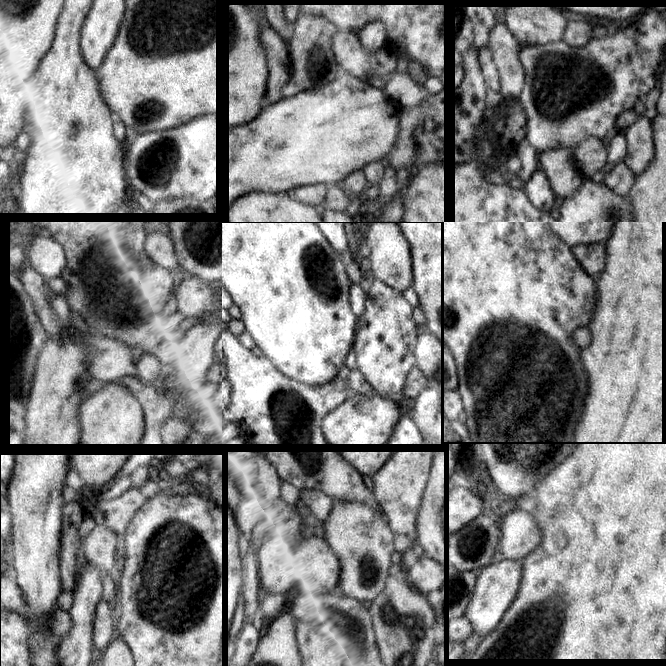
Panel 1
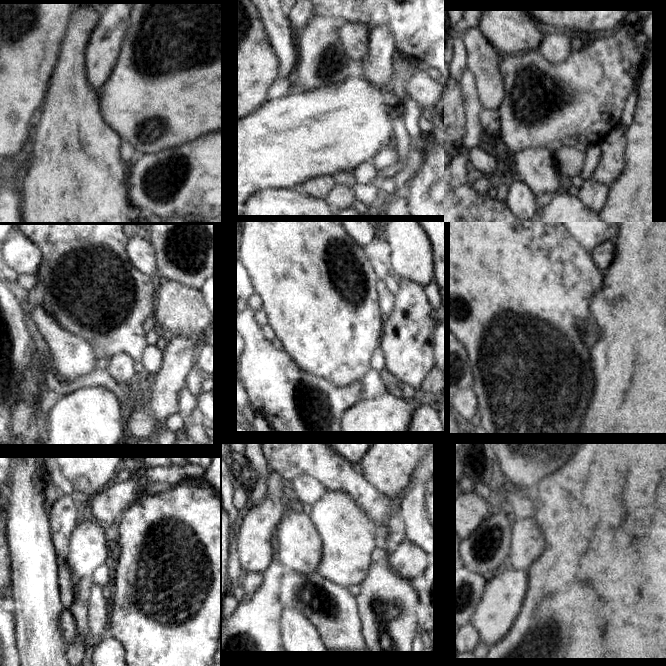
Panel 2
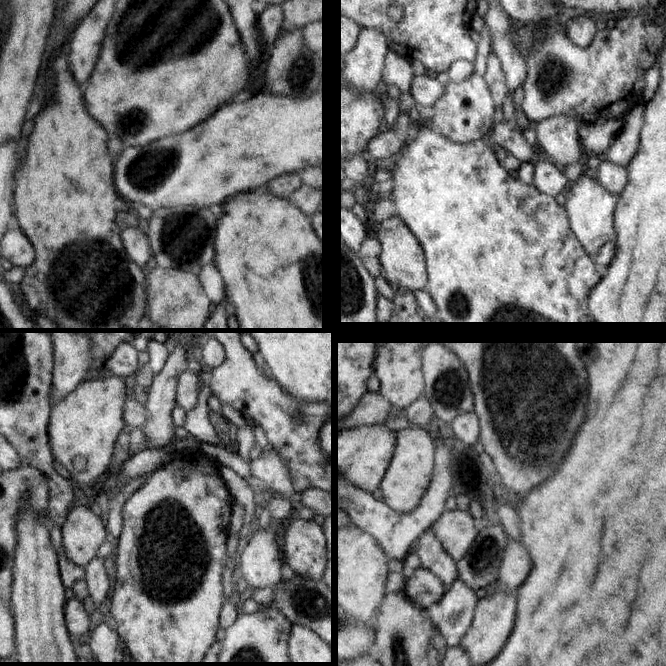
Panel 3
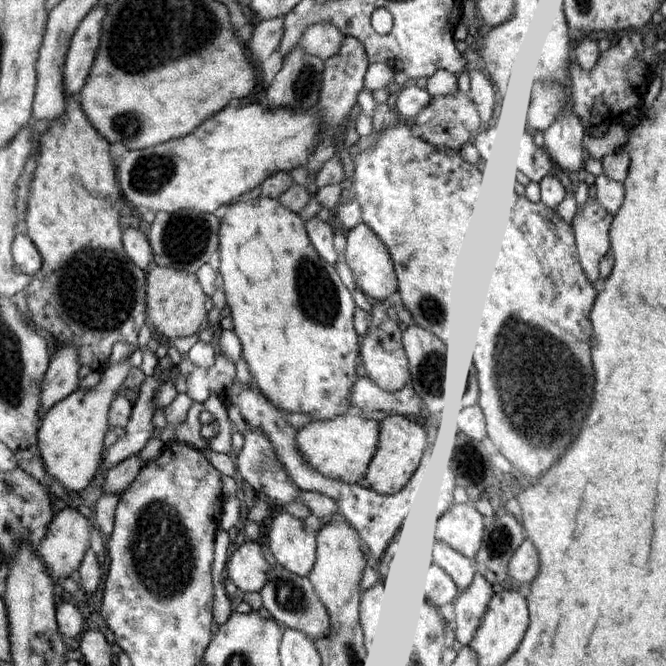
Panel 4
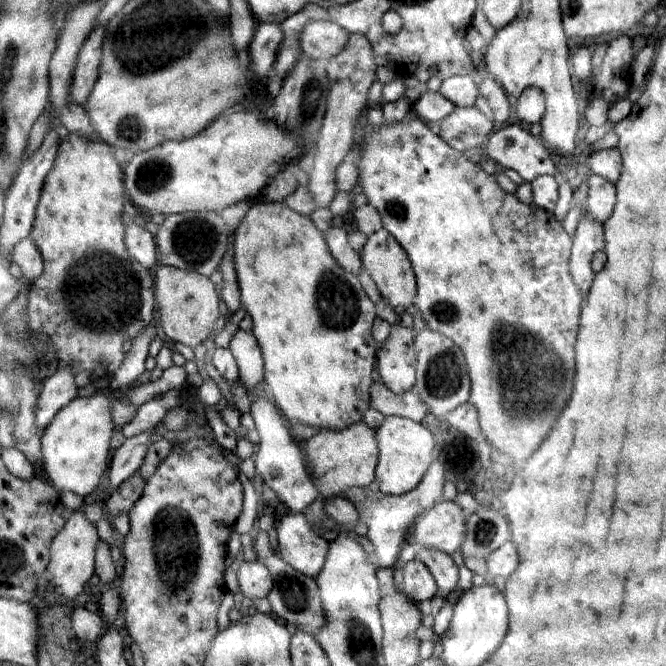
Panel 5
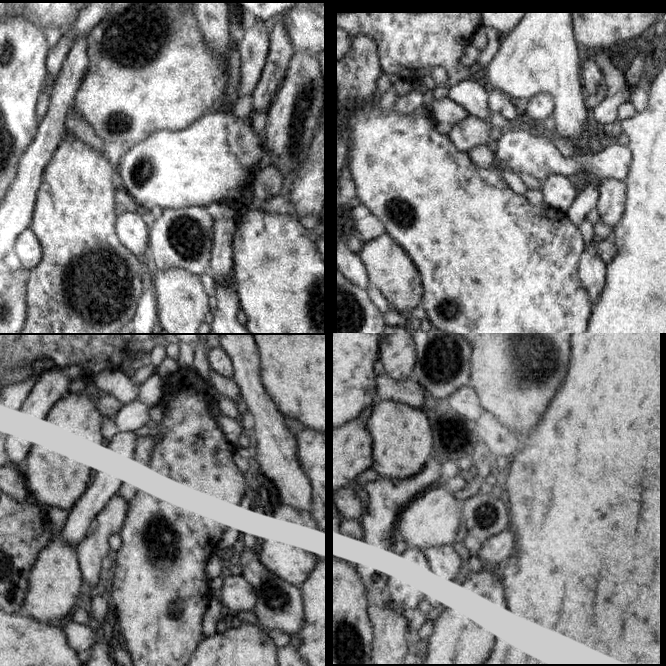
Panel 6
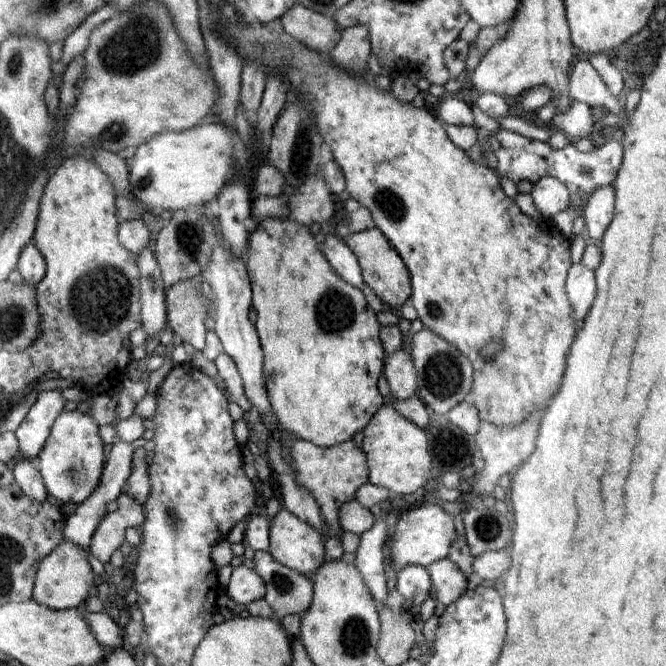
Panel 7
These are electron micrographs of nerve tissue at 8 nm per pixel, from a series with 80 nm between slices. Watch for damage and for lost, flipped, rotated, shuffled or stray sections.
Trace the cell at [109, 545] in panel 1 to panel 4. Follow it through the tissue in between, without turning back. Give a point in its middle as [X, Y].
[63, 550]

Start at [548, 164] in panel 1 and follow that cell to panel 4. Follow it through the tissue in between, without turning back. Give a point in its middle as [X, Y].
[563, 141]

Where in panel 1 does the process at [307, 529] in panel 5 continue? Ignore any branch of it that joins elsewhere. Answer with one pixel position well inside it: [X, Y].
[315, 568]

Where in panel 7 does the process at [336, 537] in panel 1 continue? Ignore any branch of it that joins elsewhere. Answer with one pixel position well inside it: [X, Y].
[340, 633]

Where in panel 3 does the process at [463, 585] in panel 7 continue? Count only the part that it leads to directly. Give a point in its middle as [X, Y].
[434, 558]

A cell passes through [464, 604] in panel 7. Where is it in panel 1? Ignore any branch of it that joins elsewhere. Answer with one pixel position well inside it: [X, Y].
[497, 587]

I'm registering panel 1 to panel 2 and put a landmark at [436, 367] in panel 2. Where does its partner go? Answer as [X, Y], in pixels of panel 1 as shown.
[414, 376]

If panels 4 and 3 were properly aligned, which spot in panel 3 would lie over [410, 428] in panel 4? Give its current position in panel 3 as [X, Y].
[421, 440]

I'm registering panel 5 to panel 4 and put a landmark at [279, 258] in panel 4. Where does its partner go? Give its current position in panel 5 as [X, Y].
[298, 263]

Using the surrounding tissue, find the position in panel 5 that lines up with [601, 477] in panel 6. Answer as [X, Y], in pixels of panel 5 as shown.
[602, 492]

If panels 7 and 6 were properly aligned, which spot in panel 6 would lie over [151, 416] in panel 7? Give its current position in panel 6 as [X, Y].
[147, 408]

